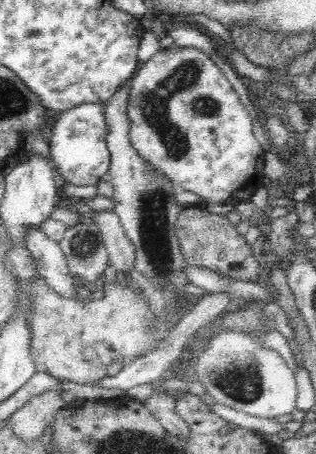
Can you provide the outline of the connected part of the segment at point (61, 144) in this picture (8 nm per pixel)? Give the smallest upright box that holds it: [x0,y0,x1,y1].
[48,103,110,186]

